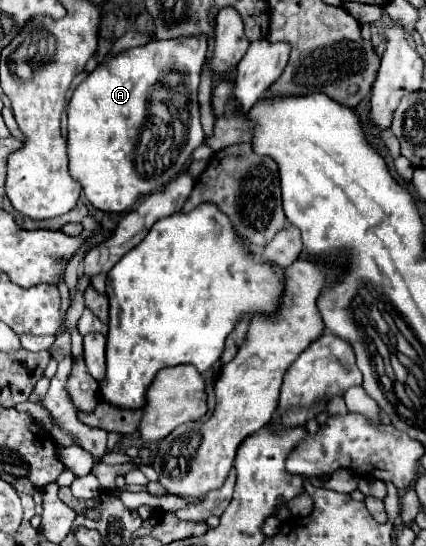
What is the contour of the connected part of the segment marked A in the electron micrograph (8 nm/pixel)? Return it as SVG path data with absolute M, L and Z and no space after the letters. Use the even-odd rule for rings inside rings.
M205 37L167 39L167 41L159 41L159 45L143 45L143 47L135 47L135 49L125 49L121 53L115 53L115 57L111 57L111 61L97 65L77 85L73 99L69 103L69 109L67 109L67 113L69 113L69 139L67 139L67 143L69 143L69 171L81 183L85 197L89 199L89 203L93 207L107 211L107 213L123 213L123 211L131 209L137 201L141 201L145 195L163 189L171 179L175 179L185 169L185 163L189 163L193 149L197 149L205 141L205 135L203 135L203 129L201 129L201 123L199 123L199 101L197 101L197 87L199 87L201 67L205 63L205 53L207 53ZM171 73L181 73L181 85L175 85L179 79L171 77Z

